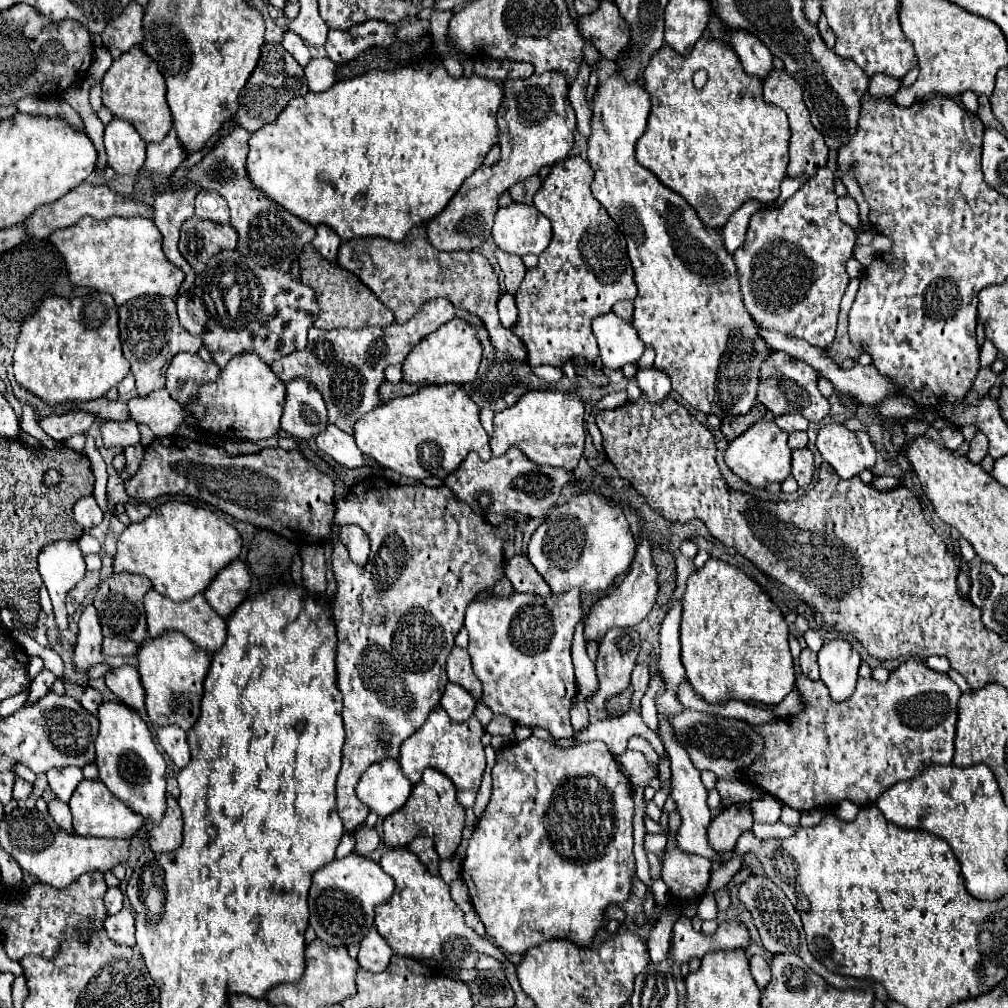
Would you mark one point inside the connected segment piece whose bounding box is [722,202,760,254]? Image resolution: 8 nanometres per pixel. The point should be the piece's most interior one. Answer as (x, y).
(734, 232)

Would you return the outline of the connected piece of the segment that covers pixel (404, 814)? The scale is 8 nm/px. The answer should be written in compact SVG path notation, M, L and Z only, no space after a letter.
M426 768L422 780L414 786L414 794L410 794L408 802L384 820L384 842L392 848L402 848L408 846L418 834L428 834L434 840L440 858L450 858L462 840L464 820L466 814L456 800L456 788L450 778L434 768Z

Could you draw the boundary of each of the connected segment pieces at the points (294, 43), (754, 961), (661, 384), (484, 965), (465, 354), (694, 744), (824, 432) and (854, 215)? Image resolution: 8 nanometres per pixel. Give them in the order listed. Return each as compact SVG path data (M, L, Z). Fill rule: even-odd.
M286 32L286 34L284 34L282 46L294 56L294 60L296 60L302 68L306 68L308 62L312 60L312 54L310 54L308 46L306 46L304 40L302 40L298 34L294 34L294 32Z
M750 956L750 968L752 968L752 976L758 984L760 990L764 990L770 982L770 966L762 956Z
M654 366L650 368L642 368L636 372L636 378L638 378L638 384L640 384L640 390L644 394L648 394L650 400L660 400L664 396L670 394L670 378L664 370L658 370Z
M480 954L480 958L478 958L478 962L476 962L476 966L474 966L476 970L502 970L502 964L498 962L498 960L494 960L494 958L490 958L490 956L484 956L484 954Z
M454 318L448 324L440 326L414 350L408 354L402 370L404 370L404 382L428 382L428 384L466 384L476 378L478 366L482 360L482 346L478 340L476 330L462 318Z
M682 710L680 714L670 716L668 722L674 728L674 736L678 738L678 742L686 748L694 766L698 770L710 770L716 776L740 778L742 770L750 766L750 762L764 748L762 736L756 734L754 728L742 720L710 716L710 714L702 714L696 710Z
M836 422L824 424L818 430L816 448L844 480L860 474L864 468L872 468L876 462L870 436L866 432L852 432Z
M852 196L838 198L838 214L854 230L860 230L862 232L862 224L860 224L860 216L858 216L858 204L856 204L856 200Z

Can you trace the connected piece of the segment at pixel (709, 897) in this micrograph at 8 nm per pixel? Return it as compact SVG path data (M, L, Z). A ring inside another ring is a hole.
M708 890L700 902L698 902L698 918L704 922L704 920L714 920L718 914L716 910L716 900L714 900L714 894Z

